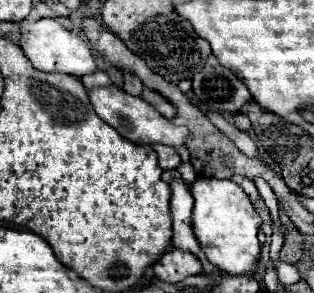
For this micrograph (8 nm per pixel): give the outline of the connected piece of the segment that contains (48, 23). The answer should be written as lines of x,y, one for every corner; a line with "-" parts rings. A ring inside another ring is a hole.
40,19
36,23
22,23
22,41
20,47
24,51
24,55
32,61
32,65
40,71
54,71
54,73
68,73
72,77
84,77
94,73
96,67
96,59
88,47
88,43
84,39
80,39
78,35
74,35
72,31
64,29
58,21
54,19

